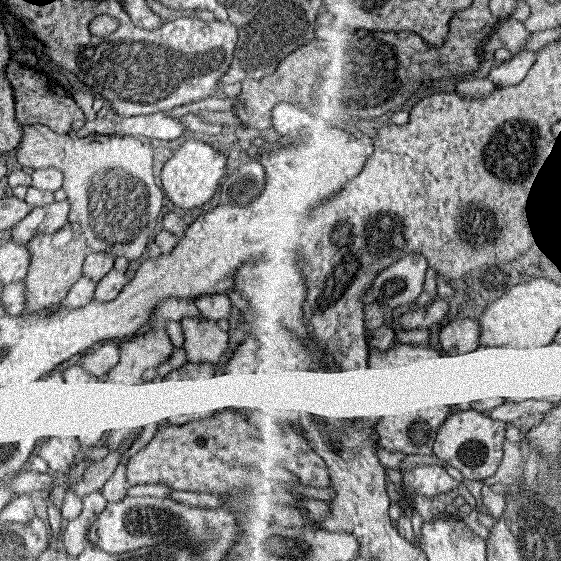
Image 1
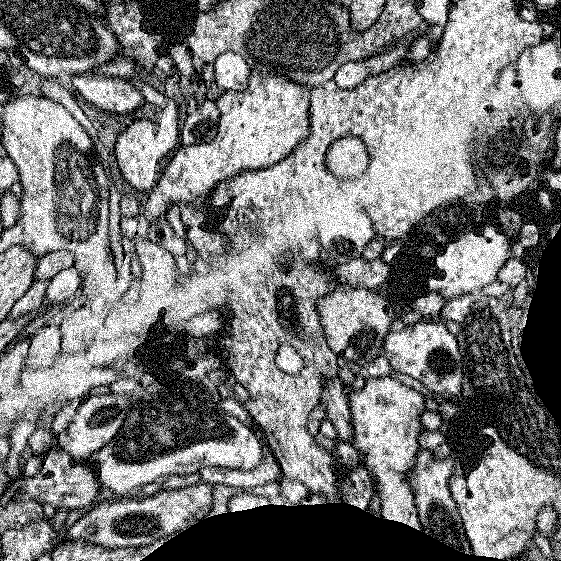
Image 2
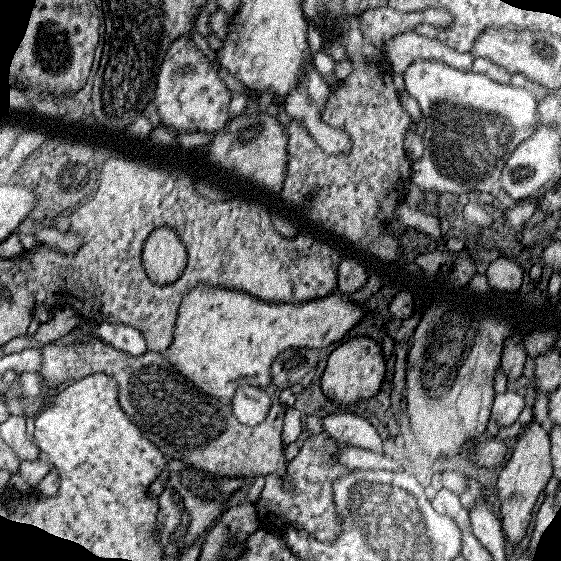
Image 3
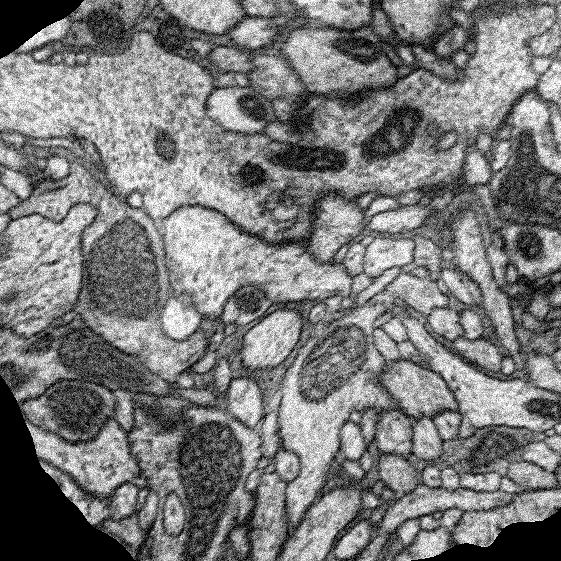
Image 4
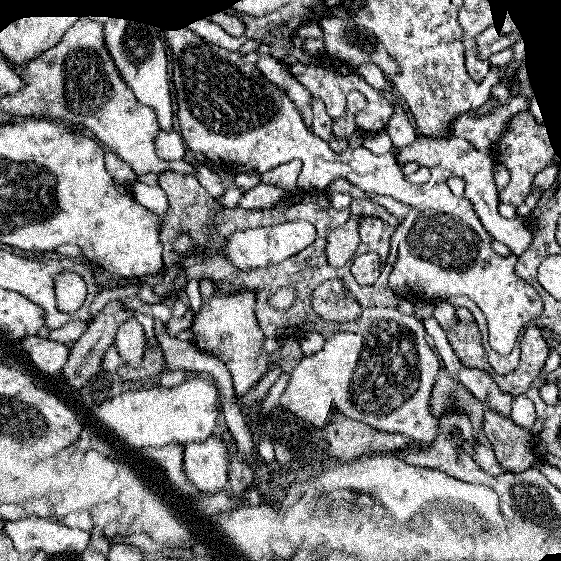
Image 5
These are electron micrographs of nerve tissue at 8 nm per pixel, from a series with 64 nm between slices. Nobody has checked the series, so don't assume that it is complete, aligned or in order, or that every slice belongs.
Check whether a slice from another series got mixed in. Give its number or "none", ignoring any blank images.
5

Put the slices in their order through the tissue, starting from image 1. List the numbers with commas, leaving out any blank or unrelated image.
1, 4, 2, 3

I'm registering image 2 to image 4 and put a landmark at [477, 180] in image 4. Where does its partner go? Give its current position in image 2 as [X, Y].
[219, 377]

